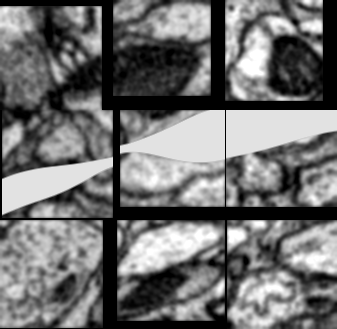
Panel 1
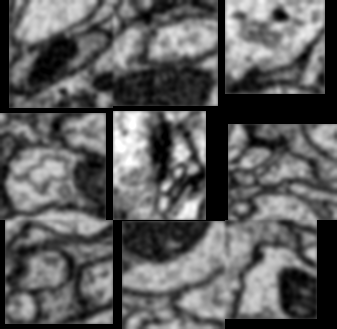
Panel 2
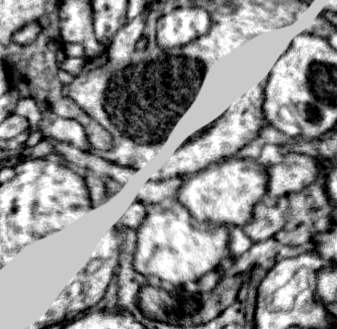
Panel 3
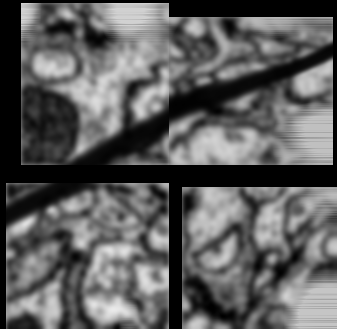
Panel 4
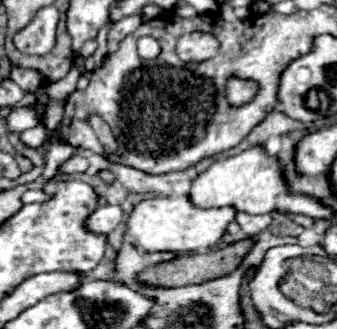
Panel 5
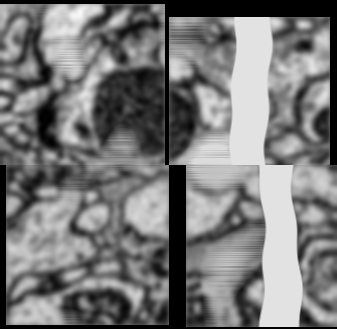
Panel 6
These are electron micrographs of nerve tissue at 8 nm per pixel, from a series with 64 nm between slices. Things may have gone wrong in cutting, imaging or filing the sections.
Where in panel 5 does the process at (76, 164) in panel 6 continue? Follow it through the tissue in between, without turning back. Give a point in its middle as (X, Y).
(79, 164)

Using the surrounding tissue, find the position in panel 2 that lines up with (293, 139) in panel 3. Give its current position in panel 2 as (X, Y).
(65, 238)

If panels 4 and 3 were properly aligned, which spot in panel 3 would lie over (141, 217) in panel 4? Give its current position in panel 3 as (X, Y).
(328, 231)

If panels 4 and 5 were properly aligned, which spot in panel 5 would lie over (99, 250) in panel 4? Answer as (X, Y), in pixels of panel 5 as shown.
(268, 254)

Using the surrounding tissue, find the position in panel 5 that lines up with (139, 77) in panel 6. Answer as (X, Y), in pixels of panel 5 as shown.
(162, 70)

